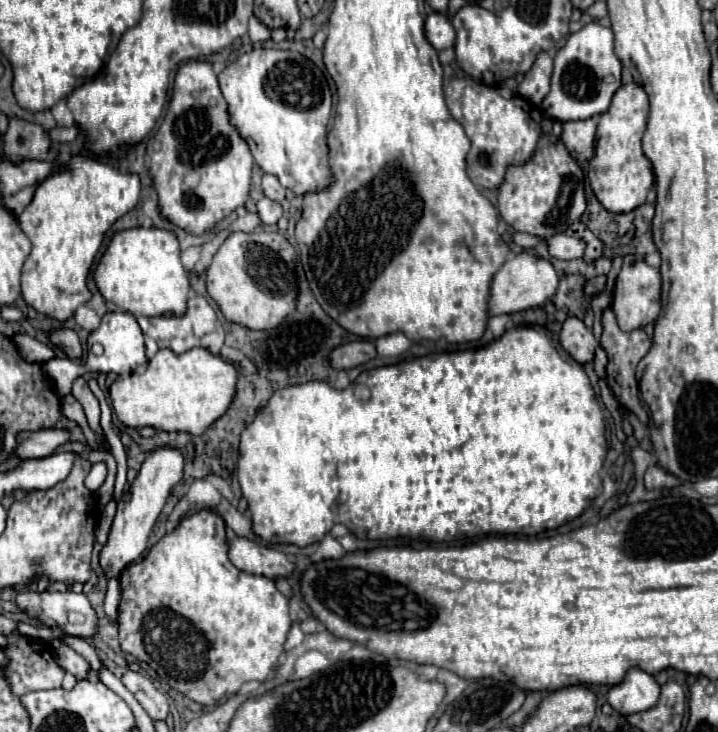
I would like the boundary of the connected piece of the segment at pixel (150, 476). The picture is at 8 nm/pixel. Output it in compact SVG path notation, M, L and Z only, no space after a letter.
M176 448L154 450L150 454L150 458L144 460L130 490L124 492L118 502L118 512L114 516L108 540L100 552L100 566L108 578L108 594L106 594L104 610L112 620L116 620L116 610L118 610L118 600L120 600L120 572L124 568L128 568L134 560L138 560L142 556L142 552L146 550L154 522L156 522L158 514L162 512L162 506L164 506L170 490L182 478L182 466L184 466L184 458L182 458L180 450L176 450Z

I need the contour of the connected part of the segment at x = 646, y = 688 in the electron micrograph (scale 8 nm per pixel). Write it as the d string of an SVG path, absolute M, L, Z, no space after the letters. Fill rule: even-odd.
M632 668L620 684L608 690L608 704L614 708L614 712L628 716L656 706L658 696L660 686L656 684L654 676L640 668Z

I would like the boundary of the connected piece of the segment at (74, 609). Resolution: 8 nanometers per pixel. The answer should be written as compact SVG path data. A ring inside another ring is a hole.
M22 590L16 594L16 604L22 606L32 620L40 620L50 628L62 628L64 632L80 638L92 638L98 632L98 616L94 608L90 606L88 598L84 594L76 594L74 590L66 592L34 592L34 590Z

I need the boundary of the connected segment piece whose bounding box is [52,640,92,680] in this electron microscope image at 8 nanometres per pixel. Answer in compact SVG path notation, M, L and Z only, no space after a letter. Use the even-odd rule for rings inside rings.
M54 640L52 642L52 648L54 648L54 656L56 656L56 662L66 670L70 672L72 676L76 676L76 680L82 680L82 678L88 678L90 674L90 664L78 654L74 652L72 648L68 648L64 642L60 640Z

